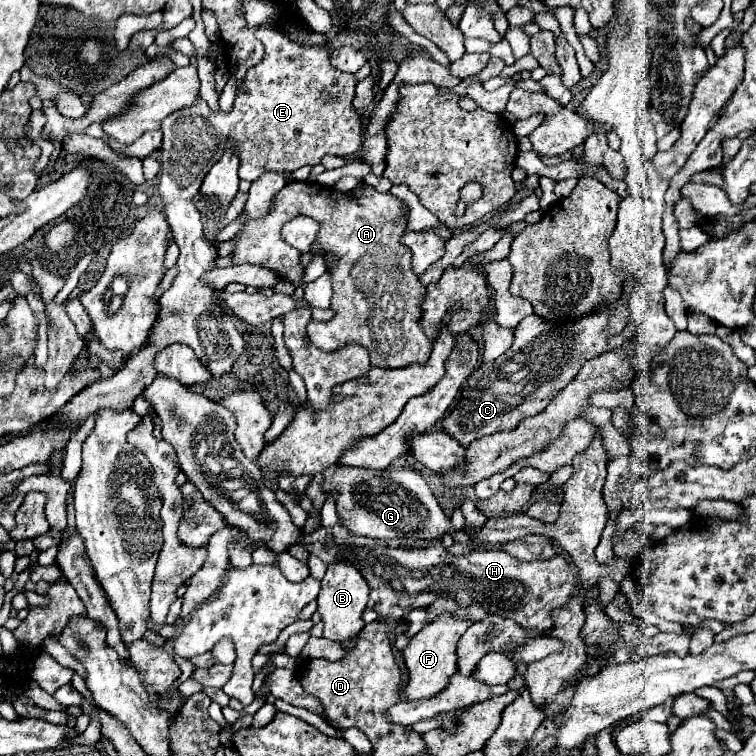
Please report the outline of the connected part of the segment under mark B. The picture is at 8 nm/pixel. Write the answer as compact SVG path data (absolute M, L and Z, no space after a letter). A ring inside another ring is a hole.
M334 561L328 565L328 571L322 579L322 591L318 595L318 613L324 621L324 637L332 641L346 641L348 637L354 637L362 631L362 611L368 603L370 585L364 581L364 575L356 571L356 565L350 565L350 561Z

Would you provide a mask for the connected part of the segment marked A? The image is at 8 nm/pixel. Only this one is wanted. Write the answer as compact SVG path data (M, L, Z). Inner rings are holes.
M292 181L276 195L276 203L264 219L248 221L238 231L238 239L236 239L236 247L234 247L234 263L266 265L266 267L274 269L280 277L298 285L302 281L302 273L304 273L302 265L298 263L300 253L280 237L280 229L288 219L292 219L296 215L314 217L316 221L322 223L316 243L320 243L324 253L338 255L338 263L336 263L336 267L330 269L332 289L334 289L330 309L334 309L336 315L328 323L312 321L312 325L308 325L310 341L316 347L320 347L322 351L334 351L348 341L356 341L370 351L372 365L378 365L378 367L396 369L396 367L406 367L410 363L424 363L432 349L432 341L426 337L426 333L420 325L420 313L422 313L420 301L424 301L426 285L420 285L420 275L412 273L412 251L406 245L402 245L402 235L406 233L406 227L408 227L408 217L404 215L404 207L406 207L406 203L400 201L398 197L394 197L390 191L380 193L374 187L366 187L364 195L360 199L356 199L348 193L338 193L334 189L330 191L330 187L324 187L318 183L314 185L314 183L306 183L306 181Z

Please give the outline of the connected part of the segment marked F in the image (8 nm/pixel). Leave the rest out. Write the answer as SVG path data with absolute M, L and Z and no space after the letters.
M440 613L422 631L412 637L408 647L404 649L404 663L410 673L410 681L404 689L406 699L422 699L432 697L448 685L448 677L456 673L456 643L460 641L462 633L472 625L470 619L456 619L454 613Z

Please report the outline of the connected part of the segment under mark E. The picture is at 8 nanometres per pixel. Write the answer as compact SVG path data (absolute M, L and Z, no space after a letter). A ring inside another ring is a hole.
M258 25L256 37L266 47L264 59L260 61L260 65L254 65L254 69L248 69L248 75L244 77L244 81L240 83L240 87L236 91L234 107L230 113L212 111L208 107L208 103L200 99L190 109L176 111L162 123L164 141L162 141L162 149L160 149L160 157L162 157L160 165L162 167L160 167L158 189L162 199L164 199L164 211L166 211L168 225L172 229L172 239L180 247L180 257L176 261L178 273L172 279L170 287L160 297L160 313L158 313L158 319L150 331L148 343L136 353L136 357L130 357L126 361L124 369L114 373L114 377L96 379L96 383L84 387L80 393L76 393L76 397L72 397L54 415L58 425L76 427L88 415L92 415L94 411L98 411L102 407L112 407L112 409L132 407L132 403L140 395L140 391L143 391L144 387L153 381L156 375L154 357L160 349L168 347L168 343L174 343L174 341L186 343L194 349L196 357L200 359L202 349L204 349L204 341L200 341L200 313L204 313L204 309L212 309L212 317L224 317L224 309L220 309L220 303L214 297L214 289L208 289L208 285L202 283L202 275L208 271L208 265L216 265L218 251L216 251L214 243L204 237L202 217L200 217L196 205L192 203L192 197L200 191L210 167L220 159L220 155L224 151L226 137L234 137L236 147L238 147L238 157L242 163L240 175L248 177L250 181L256 181L264 169L266 171L296 171L304 165L318 165L326 153L332 153L338 157L348 157L348 155L354 155L360 151L362 125L360 125L360 117L354 113L354 107L352 107L354 87L356 87L354 73L340 73L340 69L336 69L330 63L330 51L326 51L326 45L322 45L322 47L296 45L290 39L286 39L286 35L282 35L282 31L278 31L276 27L268 27L268 25Z

